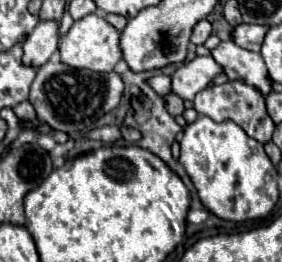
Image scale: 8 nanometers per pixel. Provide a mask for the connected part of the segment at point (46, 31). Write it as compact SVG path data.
M39 21L37 27L29 33L25 45L23 45L23 59L29 65L41 67L49 61L49 57L59 47L59 23L57 21Z

